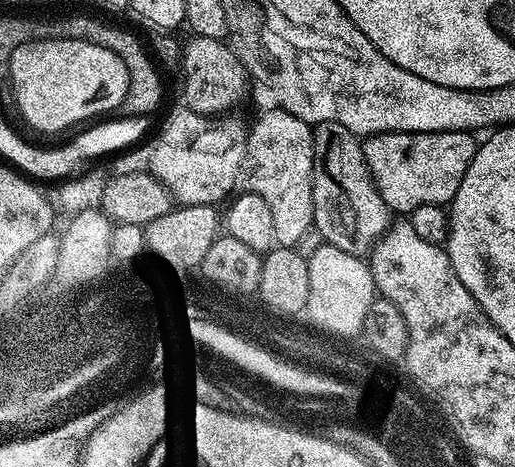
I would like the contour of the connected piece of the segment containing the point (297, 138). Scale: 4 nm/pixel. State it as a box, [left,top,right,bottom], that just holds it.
[238,105,314,247]

